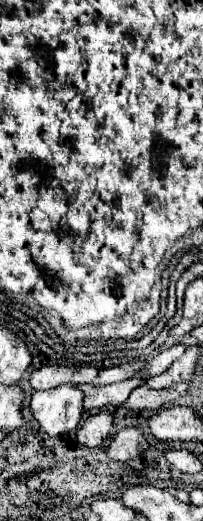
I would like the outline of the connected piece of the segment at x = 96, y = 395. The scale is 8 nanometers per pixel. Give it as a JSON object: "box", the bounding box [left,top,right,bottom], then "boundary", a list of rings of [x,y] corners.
{"box":[78,378,146,410],"boundary":[[[130,378],[130,380],[122,380],[110,386],[92,386],[92,384],[84,384],[78,386],[84,392],[84,408],[86,410],[102,410],[106,406],[120,406],[128,400],[130,392],[134,388],[138,388],[140,384],[146,384],[146,380],[138,380],[138,378]]]}

